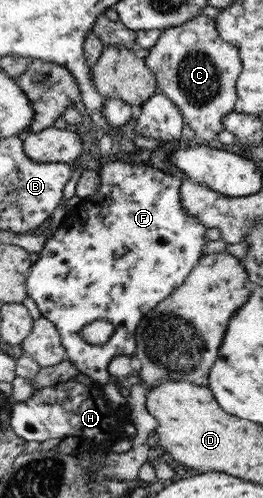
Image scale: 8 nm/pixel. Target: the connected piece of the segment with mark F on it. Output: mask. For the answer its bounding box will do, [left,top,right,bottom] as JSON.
[25,157,208,388]

